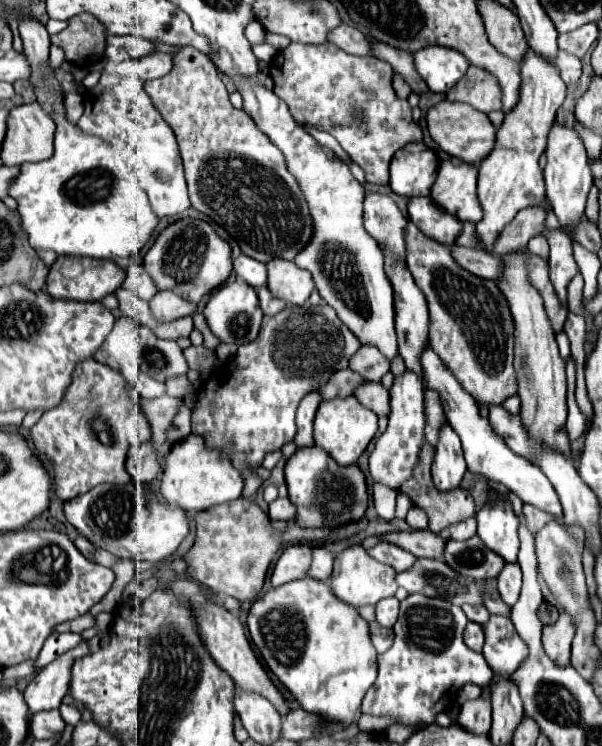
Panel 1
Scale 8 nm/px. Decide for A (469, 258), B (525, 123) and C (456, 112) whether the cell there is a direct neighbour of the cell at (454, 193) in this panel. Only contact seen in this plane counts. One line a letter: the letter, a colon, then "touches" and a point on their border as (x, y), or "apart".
A: apart
B: touches (476, 196)
C: touches (463, 161)

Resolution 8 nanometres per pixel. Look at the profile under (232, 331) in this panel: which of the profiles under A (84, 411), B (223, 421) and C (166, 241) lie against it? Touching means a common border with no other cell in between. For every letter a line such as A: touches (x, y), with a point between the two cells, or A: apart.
A: apart
B: touches (258, 333)
C: touches (221, 284)

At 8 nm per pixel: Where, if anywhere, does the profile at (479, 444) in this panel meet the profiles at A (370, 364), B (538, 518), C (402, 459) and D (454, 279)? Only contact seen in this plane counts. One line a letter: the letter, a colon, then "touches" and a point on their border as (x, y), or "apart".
A: apart
B: touches (541, 509)
C: touches (422, 381)
D: touches (453, 374)

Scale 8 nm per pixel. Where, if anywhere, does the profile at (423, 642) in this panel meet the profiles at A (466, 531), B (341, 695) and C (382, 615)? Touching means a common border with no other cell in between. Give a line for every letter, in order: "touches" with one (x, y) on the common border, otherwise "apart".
A: apart
B: touches (372, 685)
C: touches (398, 614)

